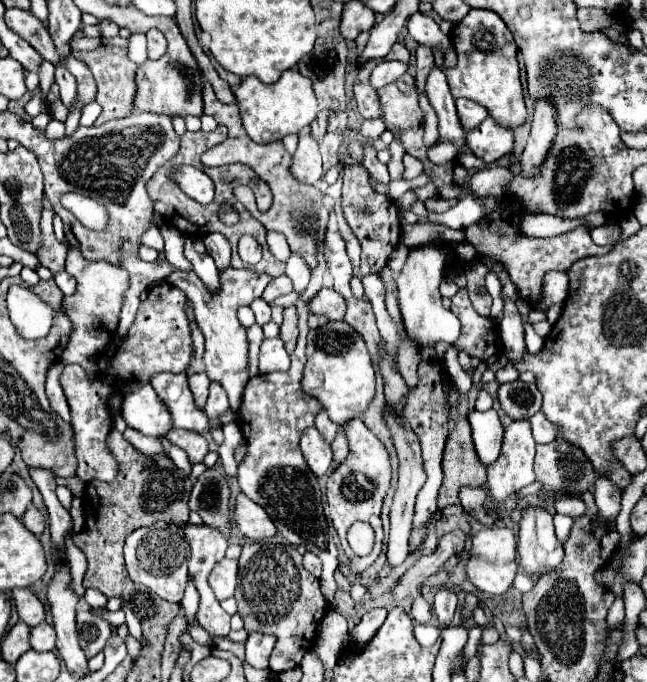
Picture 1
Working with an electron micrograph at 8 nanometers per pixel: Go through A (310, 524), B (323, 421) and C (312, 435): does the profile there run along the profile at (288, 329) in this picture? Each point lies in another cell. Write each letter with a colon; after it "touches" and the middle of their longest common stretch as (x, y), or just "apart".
A: touches (297, 328)
B: apart
C: apart

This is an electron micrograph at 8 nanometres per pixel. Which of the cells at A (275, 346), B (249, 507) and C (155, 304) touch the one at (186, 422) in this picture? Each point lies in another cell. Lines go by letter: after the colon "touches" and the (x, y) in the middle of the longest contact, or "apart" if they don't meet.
A: apart
B: apart
C: touches (166, 372)

